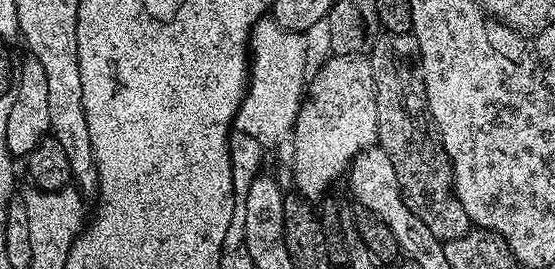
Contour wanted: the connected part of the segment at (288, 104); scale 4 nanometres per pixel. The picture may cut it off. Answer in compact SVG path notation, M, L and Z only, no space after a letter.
M264 17L251 29L248 93L239 105L233 127L257 139L264 148L284 144L294 132L307 86L309 45L305 38L302 32L280 29L271 17Z

